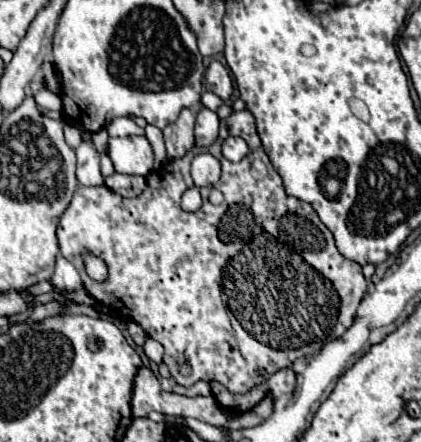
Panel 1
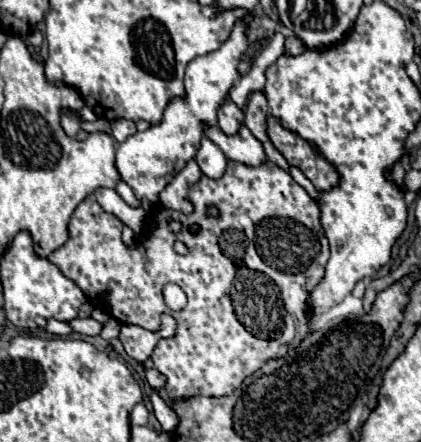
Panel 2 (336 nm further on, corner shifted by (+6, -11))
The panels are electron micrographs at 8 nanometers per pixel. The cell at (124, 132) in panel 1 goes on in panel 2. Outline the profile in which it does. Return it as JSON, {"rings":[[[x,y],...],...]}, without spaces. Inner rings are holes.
{"rings":[[[114,120],[112,122],[112,136],[118,142],[124,142],[128,136],[132,136],[136,132],[136,126],[132,120]]]}

